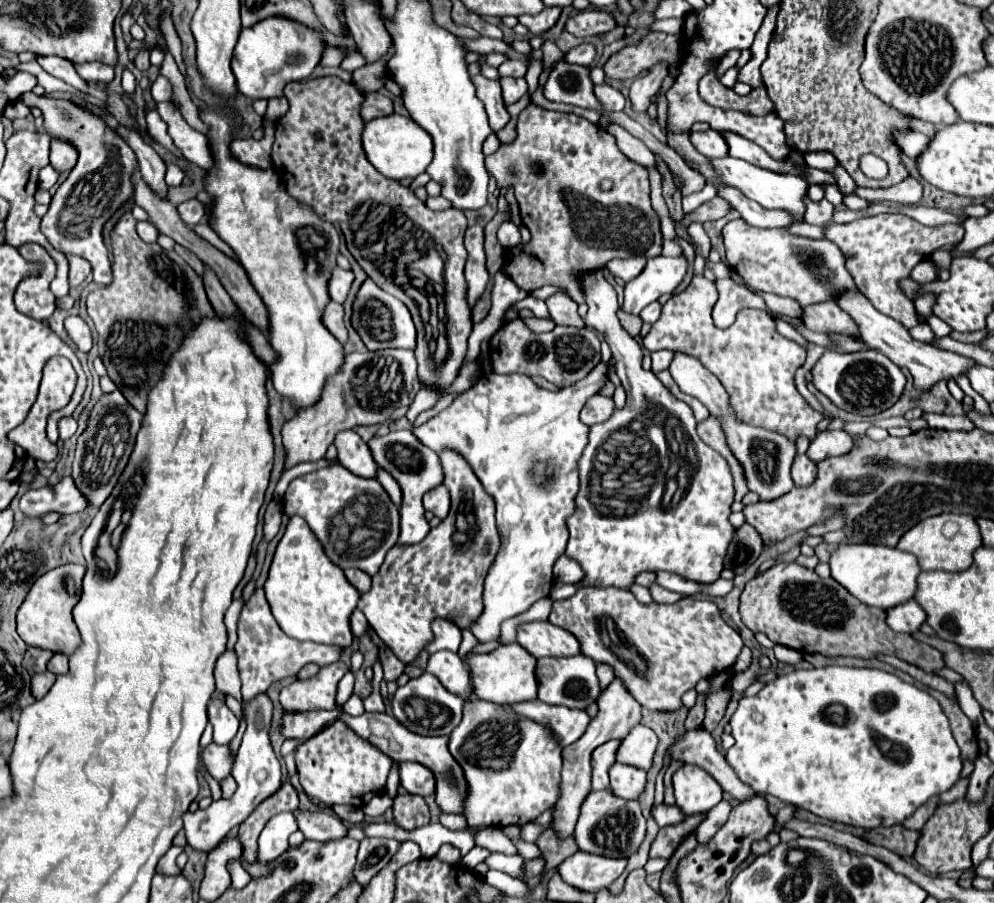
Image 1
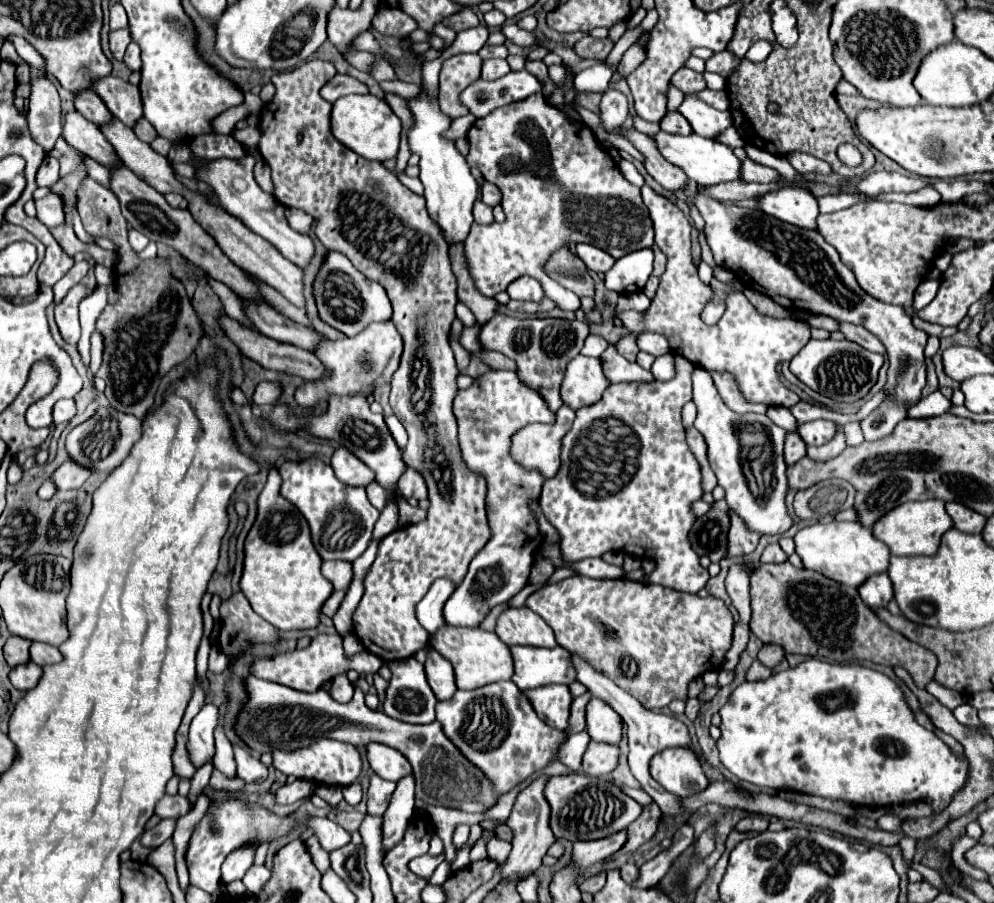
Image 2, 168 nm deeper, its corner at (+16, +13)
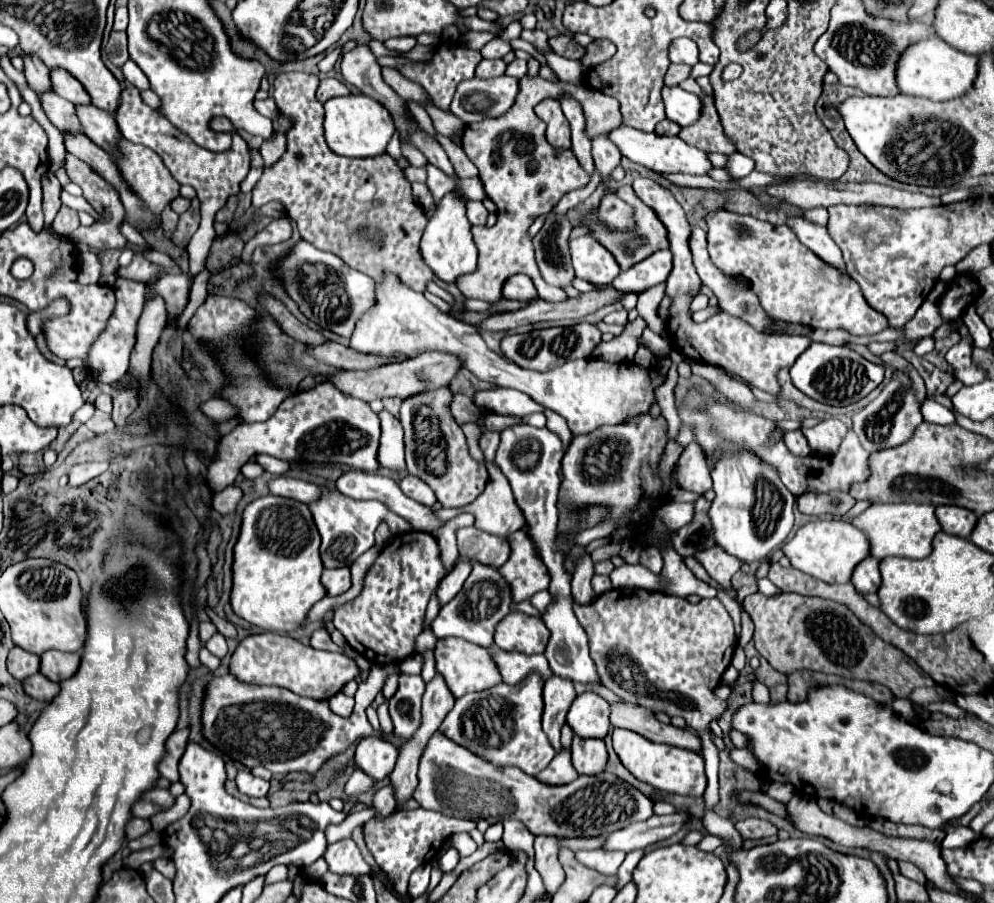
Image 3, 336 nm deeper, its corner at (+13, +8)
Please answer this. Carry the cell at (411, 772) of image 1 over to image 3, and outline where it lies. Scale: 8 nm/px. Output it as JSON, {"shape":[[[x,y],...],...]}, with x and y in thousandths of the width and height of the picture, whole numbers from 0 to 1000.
{"shape":[[[369,816],[359,825],[357,845],[377,865],[387,865],[397,852],[399,838],[401,838],[401,829],[395,823],[385,821],[381,816]]]}

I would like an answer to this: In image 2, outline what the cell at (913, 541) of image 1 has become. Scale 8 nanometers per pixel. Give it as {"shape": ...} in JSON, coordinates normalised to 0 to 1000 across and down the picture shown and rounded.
{"shape":[[[930,554],[930,556],[913,556],[905,558],[905,563],[897,563],[891,567],[887,576],[881,576],[877,583],[879,596],[889,600],[897,614],[913,616],[913,614],[942,614],[946,605],[946,596],[952,587],[958,585],[958,574],[954,574],[950,565],[950,556],[946,554]]]}

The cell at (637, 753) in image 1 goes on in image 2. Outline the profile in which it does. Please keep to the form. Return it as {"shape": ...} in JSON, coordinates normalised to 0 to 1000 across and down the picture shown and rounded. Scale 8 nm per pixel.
{"shape":[[[596,771],[590,780],[590,811],[598,822],[622,824],[626,817],[624,793],[608,775]]]}

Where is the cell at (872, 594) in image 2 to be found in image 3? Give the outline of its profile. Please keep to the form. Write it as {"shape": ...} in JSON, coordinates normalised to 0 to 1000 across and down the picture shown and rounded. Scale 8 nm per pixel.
{"shape":[[[872,617],[864,630],[860,630],[860,639],[856,641],[860,652],[868,659],[882,657],[886,648],[886,635],[884,635],[884,621],[880,617]]]}

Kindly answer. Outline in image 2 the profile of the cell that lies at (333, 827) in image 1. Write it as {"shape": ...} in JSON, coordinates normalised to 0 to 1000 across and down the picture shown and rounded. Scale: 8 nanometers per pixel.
{"shape":[[[312,906],[312,908],[308,908],[308,915],[316,917],[320,930],[328,944],[336,944],[338,939],[346,939],[346,935],[352,935],[352,930],[354,930],[352,924],[344,915],[336,913],[330,906]]]}

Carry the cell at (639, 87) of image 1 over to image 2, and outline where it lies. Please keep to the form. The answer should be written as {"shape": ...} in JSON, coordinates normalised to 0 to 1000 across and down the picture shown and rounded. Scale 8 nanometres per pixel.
{"shape":[[[614,97],[612,102],[608,102],[606,111],[604,111],[606,144],[608,146],[620,146],[628,140],[630,131],[632,131],[632,111],[630,111],[630,106],[620,97]]]}

